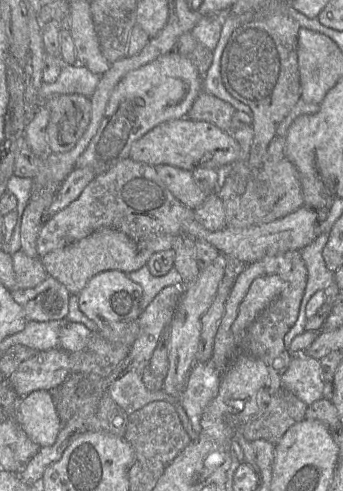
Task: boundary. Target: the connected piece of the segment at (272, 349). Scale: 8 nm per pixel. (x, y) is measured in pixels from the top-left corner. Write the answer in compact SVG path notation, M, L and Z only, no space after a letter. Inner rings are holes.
M298 250L267 256L245 266L242 272L236 277L227 297L225 311L215 336L211 361L219 372L223 373L239 352L247 353L262 360L268 367L267 391L263 393L263 397L265 396L265 399L269 399L271 395L282 388L282 375L287 370L293 357L293 354L285 347L284 336L297 320L306 286L306 279L307 269L301 257L301 252ZM267 276L280 277L285 283L285 289L259 314L247 328L243 336L237 338L233 334L231 327L237 317L240 304L253 281L257 278Z

